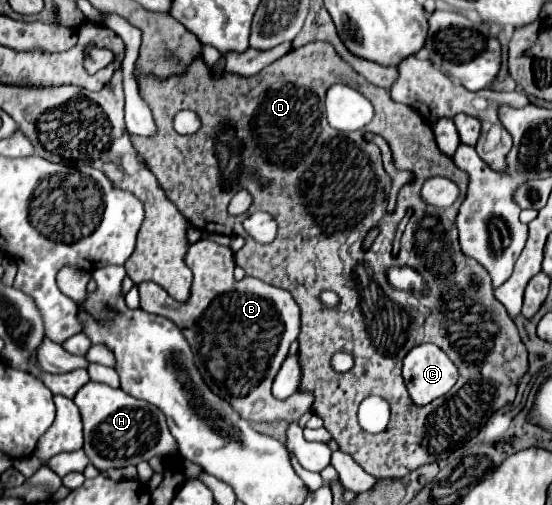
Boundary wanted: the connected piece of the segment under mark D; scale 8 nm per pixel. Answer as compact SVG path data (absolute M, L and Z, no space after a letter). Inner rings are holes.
M312 41L304 47L292 49L254 77L242 77L234 73L222 73L220 77L214 77L204 57L198 55L182 75L170 75L166 79L152 77L152 83L142 83L140 97L148 103L154 115L156 135L130 135L136 153L144 159L146 167L156 175L166 197L178 207L178 211L190 221L192 227L206 233L244 237L246 243L238 253L234 253L234 263L242 267L246 275L286 289L294 297L302 311L298 333L302 377L298 389L314 395L312 413L322 417L324 427L338 443L340 451L348 453L366 473L374 475L376 479L402 479L422 465L442 461L456 449L462 449L472 437L476 437L492 413L514 401L516 385L528 371L528 351L518 335L514 321L504 311L504 305L494 297L494 287L488 271L476 259L464 255L460 249L456 231L458 205L450 209L432 207L430 211L430 207L420 199L420 183L424 183L424 179L432 175L448 177L460 187L458 203L464 201L468 191L468 173L458 169L452 157L444 155L438 149L434 135L420 113L416 113L408 105L394 103L386 89L368 83L336 53L332 43L328 41ZM334 83L354 85L354 89L358 89L362 95L370 95L370 101L376 109L376 115L370 123L370 133L382 135L388 141L398 171L410 171L414 175L412 183L408 183L400 191L404 197L398 197L398 207L394 213L386 211L386 199L392 187L392 179L382 167L378 145L368 143L364 135L340 133L326 121L324 97L328 87ZM182 109L192 109L202 121L202 127L194 135L178 135L172 127L174 115ZM262 181L266 181L268 187L262 187ZM242 189L246 189L254 197L250 213L266 211L278 223L278 235L272 243L256 243L244 231L242 223L236 223L236 217L228 215L226 207L232 199L232 193ZM408 209L412 209L412 215L402 235L400 253L392 255L396 227ZM374 227L378 227L380 233L374 239L372 247L364 249L362 241ZM392 265L416 267L416 271L424 275L428 291L424 291L424 295L412 295L388 287L384 271ZM326 289L332 289L340 297L340 305L330 313L318 301L320 291ZM420 343L436 343L442 351L446 351L450 361L460 371L456 385L444 397L438 397L424 407L416 405L410 399L400 373L404 355ZM338 351L350 353L354 357L354 367L346 373L338 373L332 369L332 357ZM370 395L386 399L392 409L388 427L376 435L366 433L356 419L358 405Z

